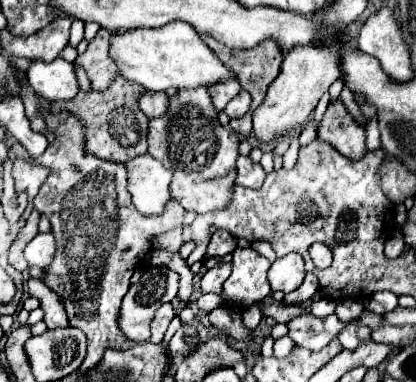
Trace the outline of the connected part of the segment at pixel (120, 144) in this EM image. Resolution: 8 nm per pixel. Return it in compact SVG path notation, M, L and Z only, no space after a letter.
M118 76L110 82L108 90L104 92L80 90L68 102L50 102L50 110L70 110L70 114L86 122L86 150L90 154L96 154L98 158L104 158L104 160L126 164L128 158L146 154L146 148L148 148L146 144L148 118L136 106L136 98L140 96L140 90L144 90L140 84L128 82L126 78Z

